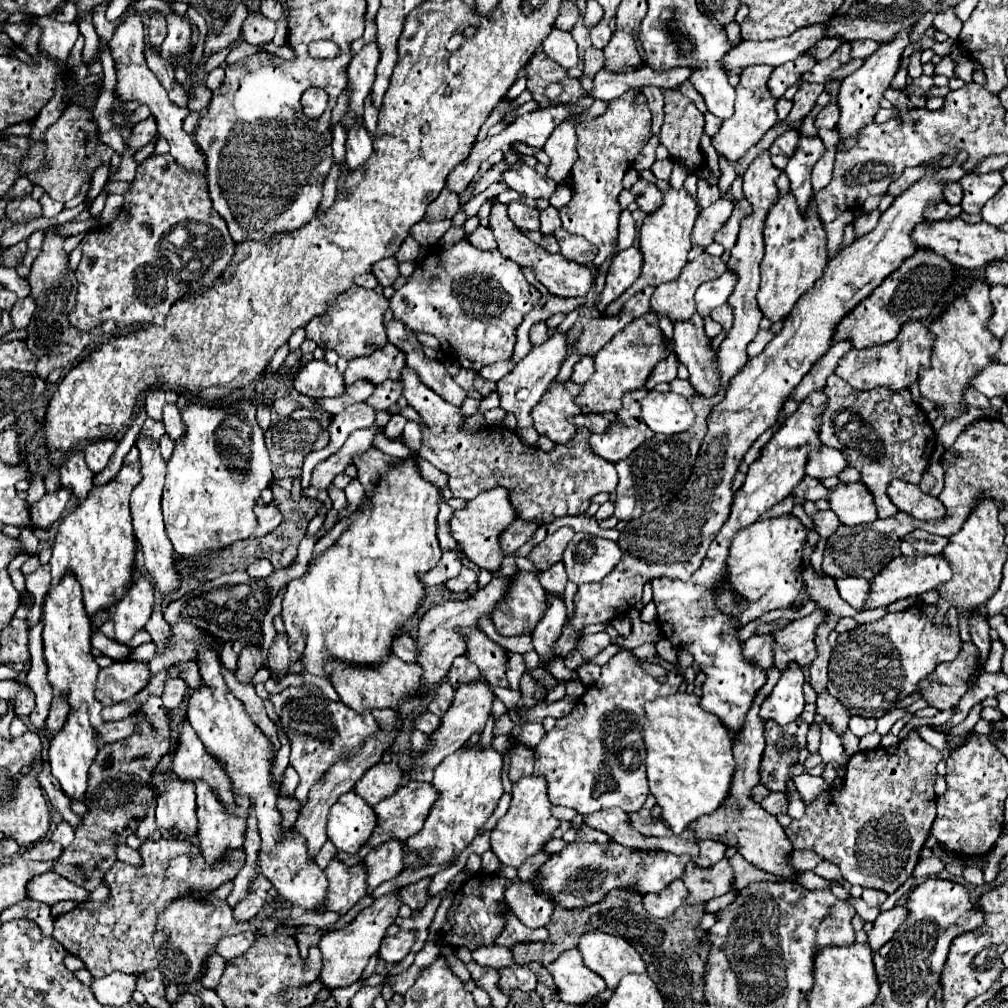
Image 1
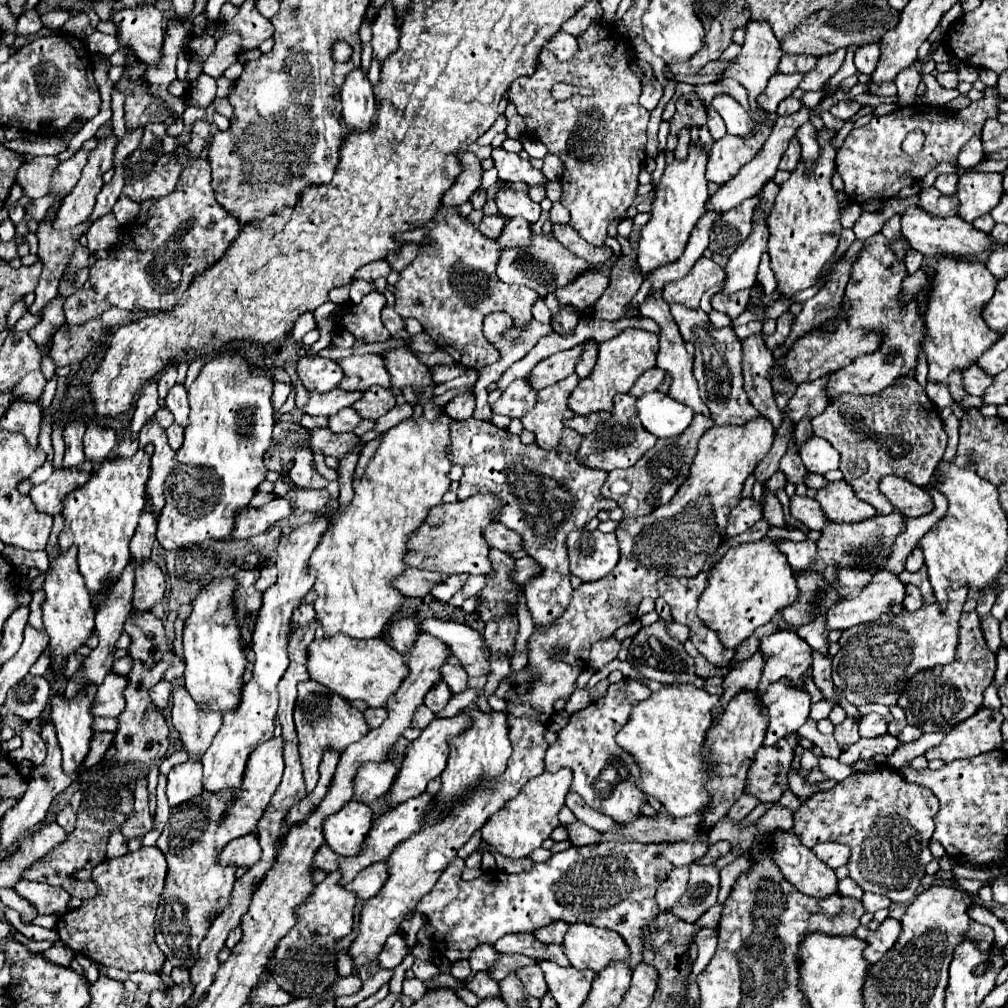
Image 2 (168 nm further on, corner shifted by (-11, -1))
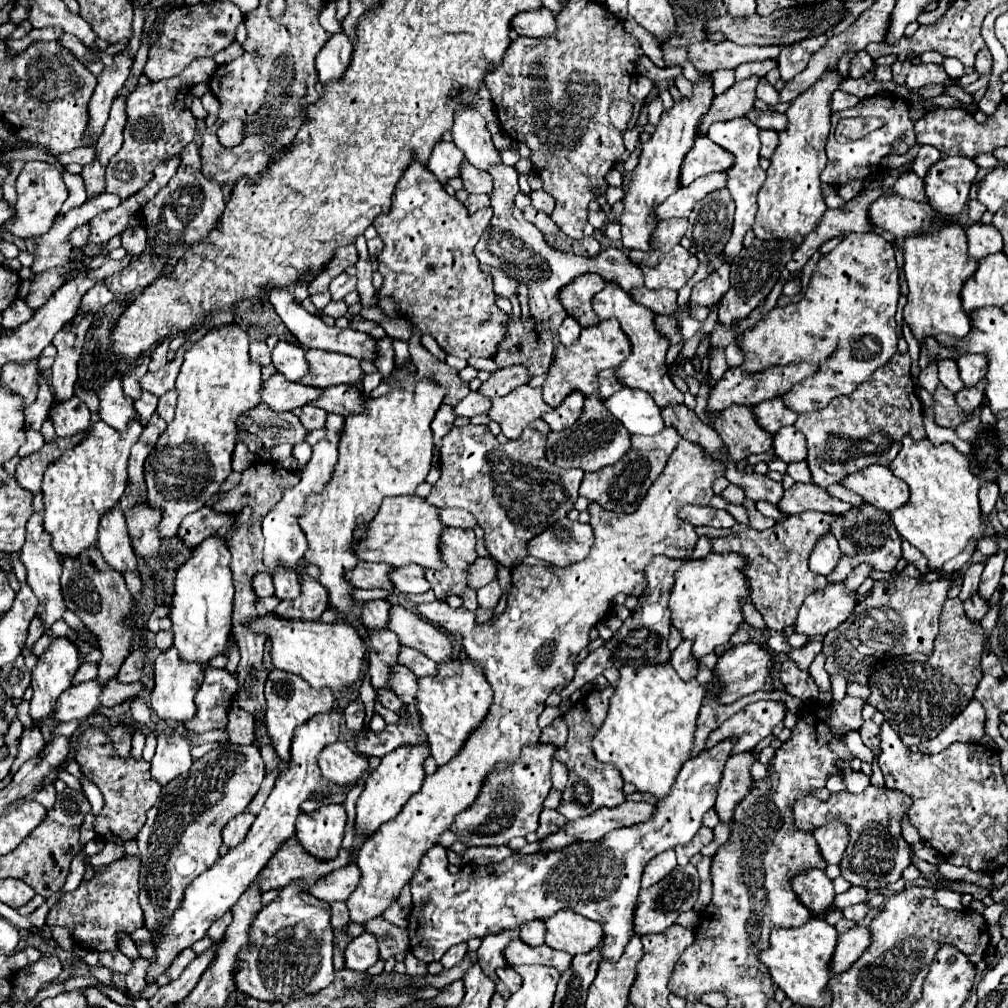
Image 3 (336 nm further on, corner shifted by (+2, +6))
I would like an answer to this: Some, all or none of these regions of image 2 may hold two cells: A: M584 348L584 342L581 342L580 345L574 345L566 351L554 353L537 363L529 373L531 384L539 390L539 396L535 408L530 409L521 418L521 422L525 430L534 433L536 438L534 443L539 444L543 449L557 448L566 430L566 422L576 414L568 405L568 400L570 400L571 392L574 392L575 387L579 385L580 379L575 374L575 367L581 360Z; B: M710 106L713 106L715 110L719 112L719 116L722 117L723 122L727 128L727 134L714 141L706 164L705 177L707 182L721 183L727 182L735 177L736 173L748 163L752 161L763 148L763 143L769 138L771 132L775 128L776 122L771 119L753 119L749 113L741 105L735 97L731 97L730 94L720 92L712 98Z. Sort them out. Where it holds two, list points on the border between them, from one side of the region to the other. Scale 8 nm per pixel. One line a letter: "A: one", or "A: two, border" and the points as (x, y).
A: two, border (574, 374), (570, 374), (539, 390)
B: two, border (754, 119), (753, 128), (747, 133), (742, 135), (727, 134)

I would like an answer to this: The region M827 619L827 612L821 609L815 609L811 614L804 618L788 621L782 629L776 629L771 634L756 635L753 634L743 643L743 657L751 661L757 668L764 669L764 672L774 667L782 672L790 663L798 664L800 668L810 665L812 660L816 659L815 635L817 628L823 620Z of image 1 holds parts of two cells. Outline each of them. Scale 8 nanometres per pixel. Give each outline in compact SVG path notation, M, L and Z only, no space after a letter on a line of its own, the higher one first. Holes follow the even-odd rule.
M815 609L804 618L788 621L782 629L773 631L773 667L782 672L790 663L800 668L810 665L817 654L816 631L824 619L827 619L827 612Z
M772 633L753 634L743 643L743 657L766 672L773 667L773 645Z

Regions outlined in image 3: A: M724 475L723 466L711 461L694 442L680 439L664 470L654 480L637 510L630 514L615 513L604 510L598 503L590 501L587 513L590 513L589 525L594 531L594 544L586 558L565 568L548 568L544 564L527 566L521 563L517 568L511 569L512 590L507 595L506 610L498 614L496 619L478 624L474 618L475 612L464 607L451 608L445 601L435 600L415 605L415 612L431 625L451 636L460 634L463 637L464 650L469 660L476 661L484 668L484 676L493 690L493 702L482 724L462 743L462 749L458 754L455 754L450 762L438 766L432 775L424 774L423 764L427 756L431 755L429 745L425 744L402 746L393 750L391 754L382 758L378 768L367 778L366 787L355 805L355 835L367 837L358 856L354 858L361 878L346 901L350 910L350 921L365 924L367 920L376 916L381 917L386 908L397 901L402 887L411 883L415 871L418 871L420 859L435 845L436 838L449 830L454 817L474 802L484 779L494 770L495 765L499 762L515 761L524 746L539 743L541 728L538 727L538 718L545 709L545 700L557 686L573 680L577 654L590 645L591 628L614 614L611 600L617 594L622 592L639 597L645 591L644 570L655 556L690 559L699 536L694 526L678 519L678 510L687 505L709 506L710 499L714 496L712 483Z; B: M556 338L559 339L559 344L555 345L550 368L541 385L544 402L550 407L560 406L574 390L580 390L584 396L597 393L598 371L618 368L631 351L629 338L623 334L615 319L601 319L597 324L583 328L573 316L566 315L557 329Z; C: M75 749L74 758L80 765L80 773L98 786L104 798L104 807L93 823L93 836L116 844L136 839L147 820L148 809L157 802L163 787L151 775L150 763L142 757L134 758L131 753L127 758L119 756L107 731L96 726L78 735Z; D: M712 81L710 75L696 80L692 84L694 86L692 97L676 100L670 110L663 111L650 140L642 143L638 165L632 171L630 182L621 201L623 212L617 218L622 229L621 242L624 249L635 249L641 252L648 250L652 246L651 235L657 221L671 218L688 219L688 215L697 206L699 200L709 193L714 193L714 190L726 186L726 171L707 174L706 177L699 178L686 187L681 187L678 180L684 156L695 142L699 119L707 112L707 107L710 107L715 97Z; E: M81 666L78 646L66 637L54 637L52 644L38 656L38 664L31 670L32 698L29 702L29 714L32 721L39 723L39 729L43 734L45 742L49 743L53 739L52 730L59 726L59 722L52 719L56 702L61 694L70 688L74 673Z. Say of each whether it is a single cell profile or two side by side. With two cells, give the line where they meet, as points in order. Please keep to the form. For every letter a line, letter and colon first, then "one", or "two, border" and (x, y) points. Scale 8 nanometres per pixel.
A: two, border (425, 776), (419, 790), (409, 798), (401, 809), (367, 837)
B: two, border (582, 326), (578, 337), (569, 345), (559, 343)
C: one
D: two, border (680, 187), (653, 209), (653, 215), (657, 220)
E: one

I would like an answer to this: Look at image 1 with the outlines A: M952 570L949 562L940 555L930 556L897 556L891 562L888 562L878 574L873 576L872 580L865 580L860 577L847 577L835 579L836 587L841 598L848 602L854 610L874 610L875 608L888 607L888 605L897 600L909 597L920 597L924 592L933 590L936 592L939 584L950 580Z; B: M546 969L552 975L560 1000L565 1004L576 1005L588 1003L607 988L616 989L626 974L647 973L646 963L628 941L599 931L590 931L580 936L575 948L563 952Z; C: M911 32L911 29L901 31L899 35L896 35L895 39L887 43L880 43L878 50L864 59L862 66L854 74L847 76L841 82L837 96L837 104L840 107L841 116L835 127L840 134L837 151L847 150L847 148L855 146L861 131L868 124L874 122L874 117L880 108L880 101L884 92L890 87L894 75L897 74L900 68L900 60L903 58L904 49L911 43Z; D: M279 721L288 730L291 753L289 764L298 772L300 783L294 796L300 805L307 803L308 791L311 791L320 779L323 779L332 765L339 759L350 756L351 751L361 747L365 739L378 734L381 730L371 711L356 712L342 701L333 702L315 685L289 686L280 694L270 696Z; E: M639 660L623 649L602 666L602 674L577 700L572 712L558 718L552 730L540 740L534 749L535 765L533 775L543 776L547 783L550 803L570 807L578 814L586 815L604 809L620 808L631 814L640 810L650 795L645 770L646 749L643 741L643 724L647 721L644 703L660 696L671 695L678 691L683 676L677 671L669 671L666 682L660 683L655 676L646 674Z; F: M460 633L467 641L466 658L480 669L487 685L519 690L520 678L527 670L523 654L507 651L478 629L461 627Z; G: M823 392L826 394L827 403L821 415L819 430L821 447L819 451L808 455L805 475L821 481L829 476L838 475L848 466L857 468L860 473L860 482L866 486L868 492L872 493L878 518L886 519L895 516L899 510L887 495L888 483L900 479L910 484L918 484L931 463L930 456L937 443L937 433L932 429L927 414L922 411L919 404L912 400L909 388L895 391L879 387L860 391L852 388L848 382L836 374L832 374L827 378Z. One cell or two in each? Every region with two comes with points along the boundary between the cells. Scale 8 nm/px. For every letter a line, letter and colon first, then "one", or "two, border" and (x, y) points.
A: two, border (870, 581), (870, 590), (862, 606), (863, 609)
B: two, border (575, 946), (582, 962), (599, 975), (607, 987)
C: one
D: one
E: one
F: two, border (507, 651), (505, 670), (509, 686)
G: two, border (821, 445), (837, 449), (849, 465)

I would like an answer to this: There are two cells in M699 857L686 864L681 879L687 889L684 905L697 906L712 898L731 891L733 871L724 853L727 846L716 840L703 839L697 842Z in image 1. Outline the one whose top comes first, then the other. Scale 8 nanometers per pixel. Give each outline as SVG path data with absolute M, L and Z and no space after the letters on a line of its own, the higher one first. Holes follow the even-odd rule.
M703 839L697 842L699 847L699 857L696 863L699 868L708 868L712 864L716 864L722 859L725 859L724 853L727 851L727 846L716 842L716 840Z
M722 859L708 868L699 868L696 861L688 862L681 877L687 889L684 905L697 906L726 894L731 891L733 878L728 859Z

